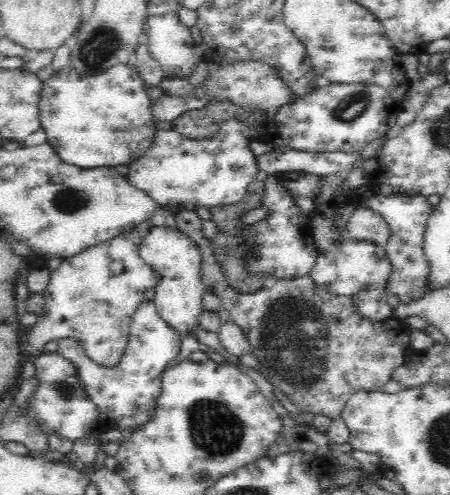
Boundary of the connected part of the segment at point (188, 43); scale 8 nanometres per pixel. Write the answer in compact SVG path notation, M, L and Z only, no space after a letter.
M172 13L150 16L145 35L149 38L152 58L161 66L166 78L182 78L194 68L194 37Z

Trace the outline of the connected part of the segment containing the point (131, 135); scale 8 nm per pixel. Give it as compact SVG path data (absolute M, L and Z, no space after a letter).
M118 64L106 69L106 72L98 73L97 76L92 77L80 76L71 67L62 70L62 72L56 73L50 80L42 84L42 98L40 98L38 109L40 109L41 126L46 131L47 143L58 153L62 161L72 163L80 168L114 167L118 166L118 164L127 165L129 162L136 160L138 156L142 156L142 152L146 152L146 148L153 144L153 132L156 131L156 126L154 126L154 121L152 121L151 100L143 87L143 79L140 78L137 66Z

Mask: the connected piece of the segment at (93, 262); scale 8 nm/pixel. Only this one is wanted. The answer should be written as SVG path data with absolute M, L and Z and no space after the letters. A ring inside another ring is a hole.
M133 230L124 232L112 240L88 247L85 251L65 259L59 267L51 270L48 286L42 292L45 298L44 310L38 315L38 322L28 331L26 340L21 344L22 365L40 356L44 346L51 341L58 342L63 339L76 340L82 345L90 360L96 364L112 368L120 362L127 346L130 320L143 301L144 291L152 288L158 279L154 269L150 268L150 265L146 264L139 255L141 240L142 237ZM112 264L120 264L120 272L114 272Z

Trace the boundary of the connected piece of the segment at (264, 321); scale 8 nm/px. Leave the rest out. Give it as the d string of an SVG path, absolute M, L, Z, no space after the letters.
M180 212L175 215L177 229L186 233L202 253L202 284L212 289L220 298L221 306L230 313L230 321L244 332L250 346L250 354L258 361L258 372L270 386L280 390L290 402L312 416L326 416L335 419L341 416L342 409L350 396L358 392L381 391L390 381L390 374L403 365L405 356L411 351L412 329L406 319L397 317L386 320L371 320L359 312L356 297L335 295L318 286L312 277L302 276L294 280L276 280L269 282L258 292L246 295L238 294L226 281L220 270L213 250L205 246L202 235L202 218L194 212Z

